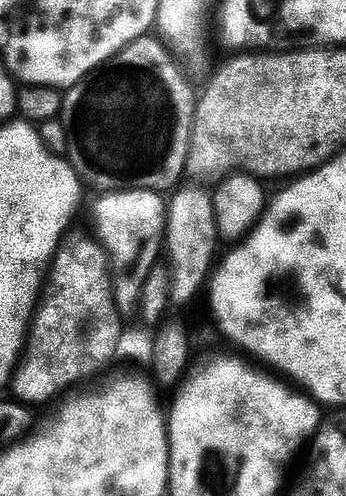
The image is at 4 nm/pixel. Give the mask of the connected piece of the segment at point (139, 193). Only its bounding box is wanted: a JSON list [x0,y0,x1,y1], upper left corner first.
[92,188,168,313]

